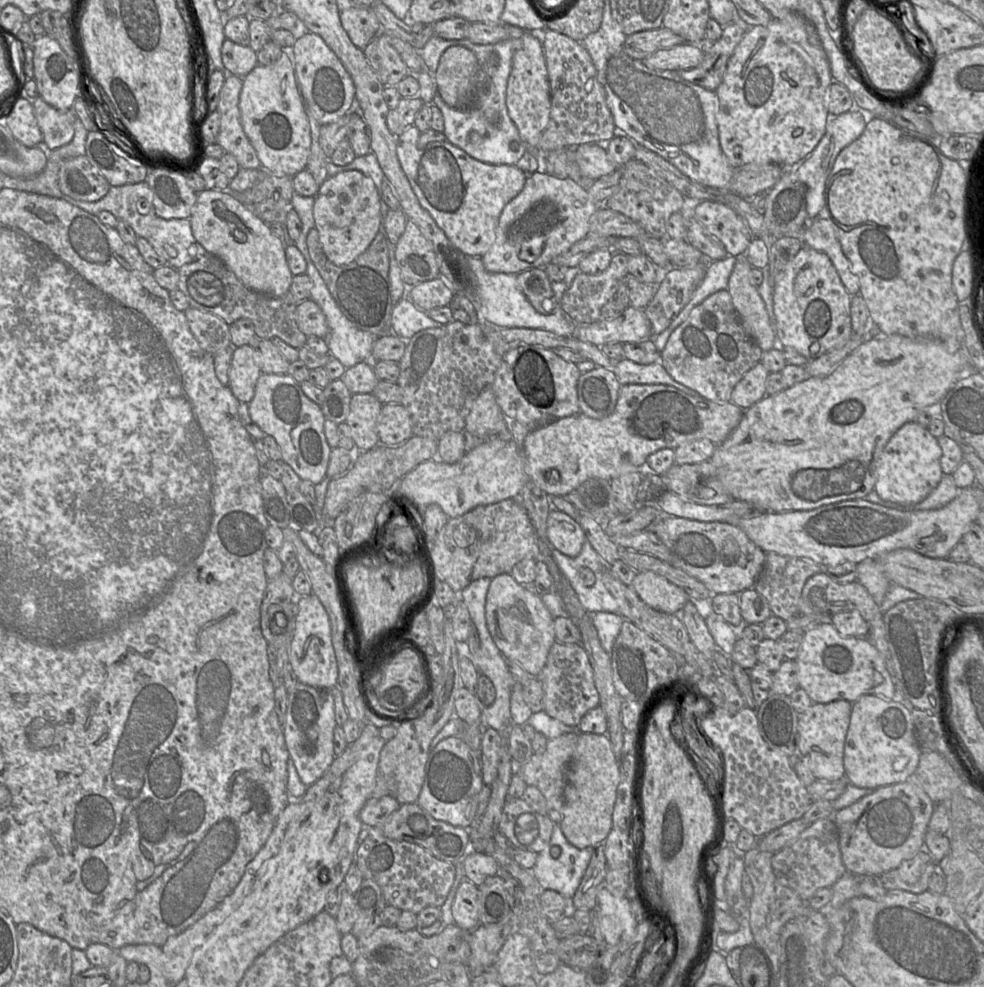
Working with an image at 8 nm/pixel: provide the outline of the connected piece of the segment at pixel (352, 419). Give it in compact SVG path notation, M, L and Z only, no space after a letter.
M356 393L351 396L345 422L358 450L369 450L379 441L377 424L382 405L372 393Z

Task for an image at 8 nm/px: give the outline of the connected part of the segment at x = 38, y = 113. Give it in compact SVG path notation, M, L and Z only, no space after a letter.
M38 97L32 103L34 115L48 150L68 144L74 137L76 114L73 108L60 112Z

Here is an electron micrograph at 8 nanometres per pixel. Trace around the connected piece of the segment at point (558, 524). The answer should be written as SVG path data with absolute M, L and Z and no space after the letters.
M552 508L547 519L547 538L553 548L575 557L580 553L586 536L574 518Z

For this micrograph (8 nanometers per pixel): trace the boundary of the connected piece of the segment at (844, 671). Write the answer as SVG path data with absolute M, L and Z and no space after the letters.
M826 621L804 633L797 664L799 687L803 688L814 703L847 700L851 703L863 695L875 695L893 700L895 687L885 662L867 637L843 637L831 621Z

